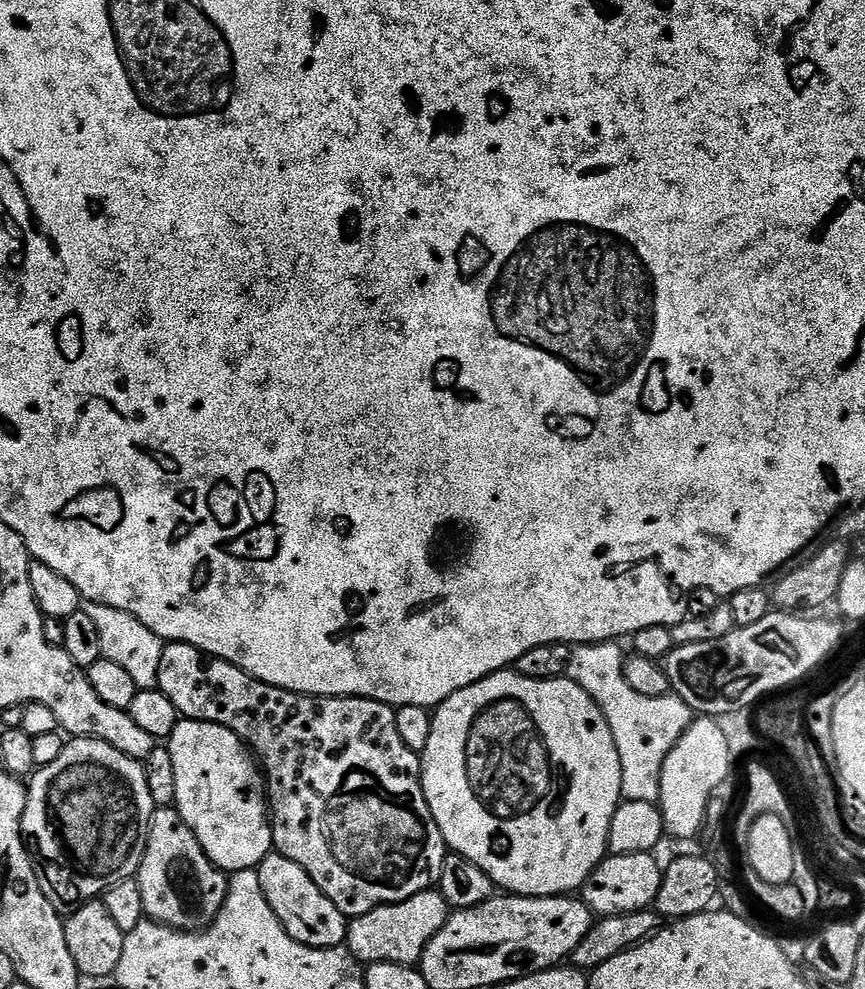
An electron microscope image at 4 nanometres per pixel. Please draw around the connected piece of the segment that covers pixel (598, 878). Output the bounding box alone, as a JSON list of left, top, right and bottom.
[582,852,663,918]

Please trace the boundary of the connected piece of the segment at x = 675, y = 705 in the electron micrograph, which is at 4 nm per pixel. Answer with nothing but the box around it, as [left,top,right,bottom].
[566,642,694,804]

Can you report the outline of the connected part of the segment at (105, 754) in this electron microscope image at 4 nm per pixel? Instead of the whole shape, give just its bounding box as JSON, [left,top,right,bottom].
[22,739,156,906]

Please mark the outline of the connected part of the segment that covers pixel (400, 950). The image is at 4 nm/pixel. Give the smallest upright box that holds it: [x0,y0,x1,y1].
[346,890,449,966]

